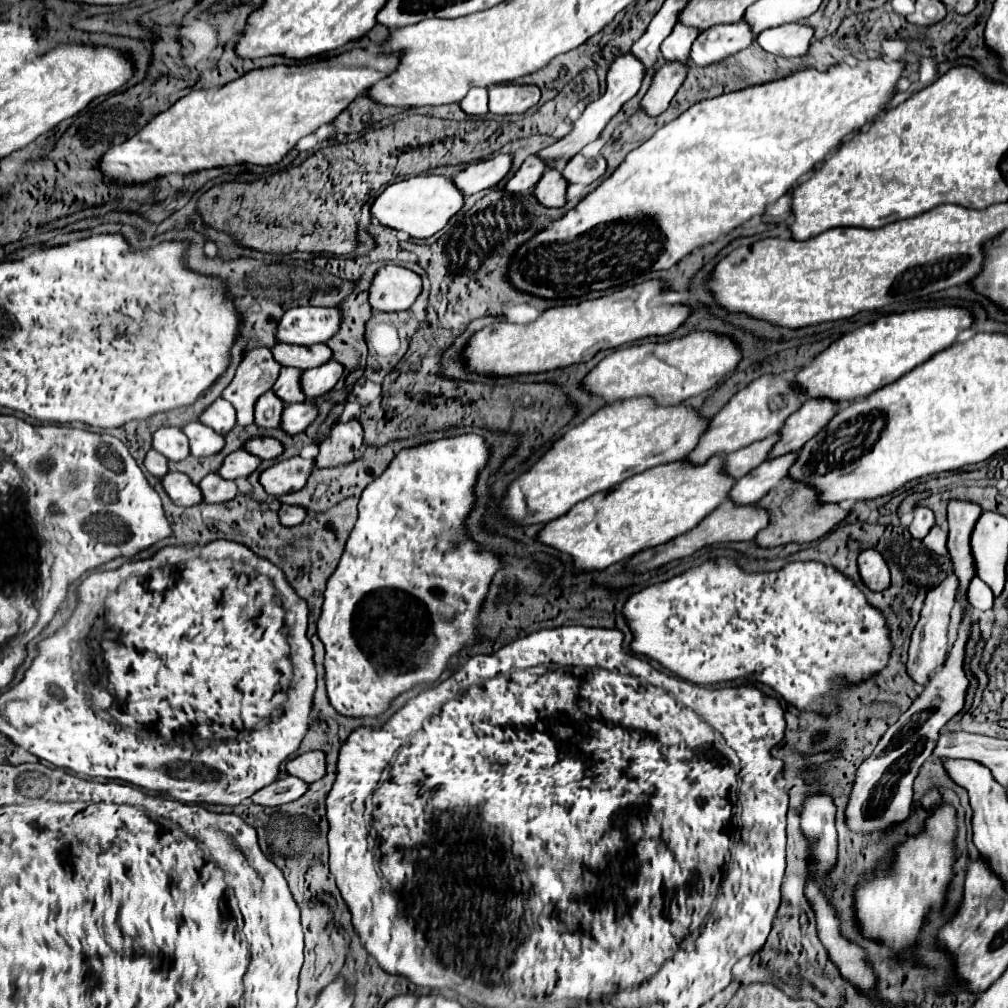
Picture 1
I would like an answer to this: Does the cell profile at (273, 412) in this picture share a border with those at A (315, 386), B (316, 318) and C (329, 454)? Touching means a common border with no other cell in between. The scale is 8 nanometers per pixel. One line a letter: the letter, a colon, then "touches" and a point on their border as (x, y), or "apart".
A: apart
B: apart
C: apart

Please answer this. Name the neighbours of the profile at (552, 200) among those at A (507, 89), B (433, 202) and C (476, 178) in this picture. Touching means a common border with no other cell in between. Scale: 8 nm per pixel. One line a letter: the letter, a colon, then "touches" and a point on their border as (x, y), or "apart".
A: apart
B: apart
C: apart

